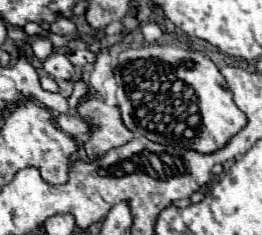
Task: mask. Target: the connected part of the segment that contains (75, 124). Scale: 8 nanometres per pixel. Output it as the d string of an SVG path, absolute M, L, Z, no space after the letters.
M69 113L57 115L57 125L59 125L65 133L69 133L69 135L73 135L73 137L83 137L83 135L87 135L87 131L89 131L89 125L87 125L83 119L73 117L73 115L69 115Z

